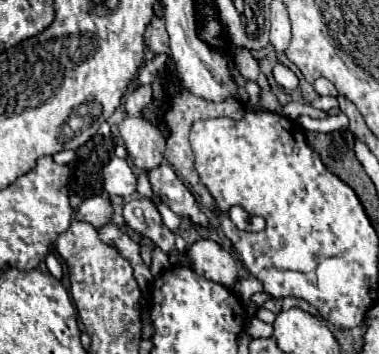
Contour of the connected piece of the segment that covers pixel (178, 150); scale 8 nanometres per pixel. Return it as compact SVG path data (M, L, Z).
M169 81L169 95L171 95L171 109L165 113L165 121L169 127L169 139L167 139L167 147L165 147L165 159L173 165L175 173L187 181L191 185L191 189L197 193L199 201L203 207L215 211L215 203L211 199L211 195L205 191L205 187L199 183L199 175L193 167L193 151L189 145L189 129L197 119L209 119L209 117L229 117L229 119L243 119L245 115L245 107L237 101L237 99L227 99L227 103L207 103L205 99L199 99L195 95L191 95L189 91L183 91L177 83Z

